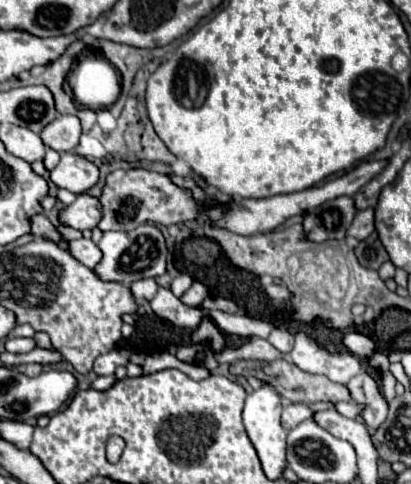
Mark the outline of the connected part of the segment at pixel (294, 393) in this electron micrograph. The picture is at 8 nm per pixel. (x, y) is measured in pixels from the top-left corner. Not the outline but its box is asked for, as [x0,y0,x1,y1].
[230,360,350,402]

